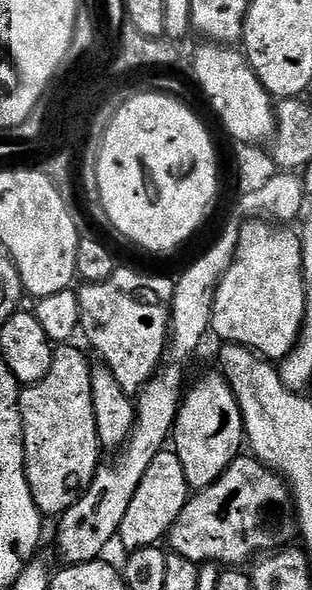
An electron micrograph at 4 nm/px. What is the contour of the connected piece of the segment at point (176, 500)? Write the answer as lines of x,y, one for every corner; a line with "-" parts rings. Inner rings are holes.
175,449
161,450
158,456
154,456
154,460
150,460
146,474
142,476
142,482
134,492
134,500
130,500
126,516
122,516
118,542
121,542
128,552
144,550
147,546
163,543
172,525
178,520
182,508
188,503
189,497
190,487

